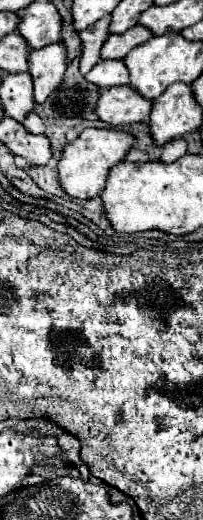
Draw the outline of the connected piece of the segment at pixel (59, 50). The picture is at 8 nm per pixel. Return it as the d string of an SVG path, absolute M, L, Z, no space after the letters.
M48 44L46 48L30 52L30 68L34 80L34 102L42 104L52 90L62 82L66 72L66 50L64 44Z

